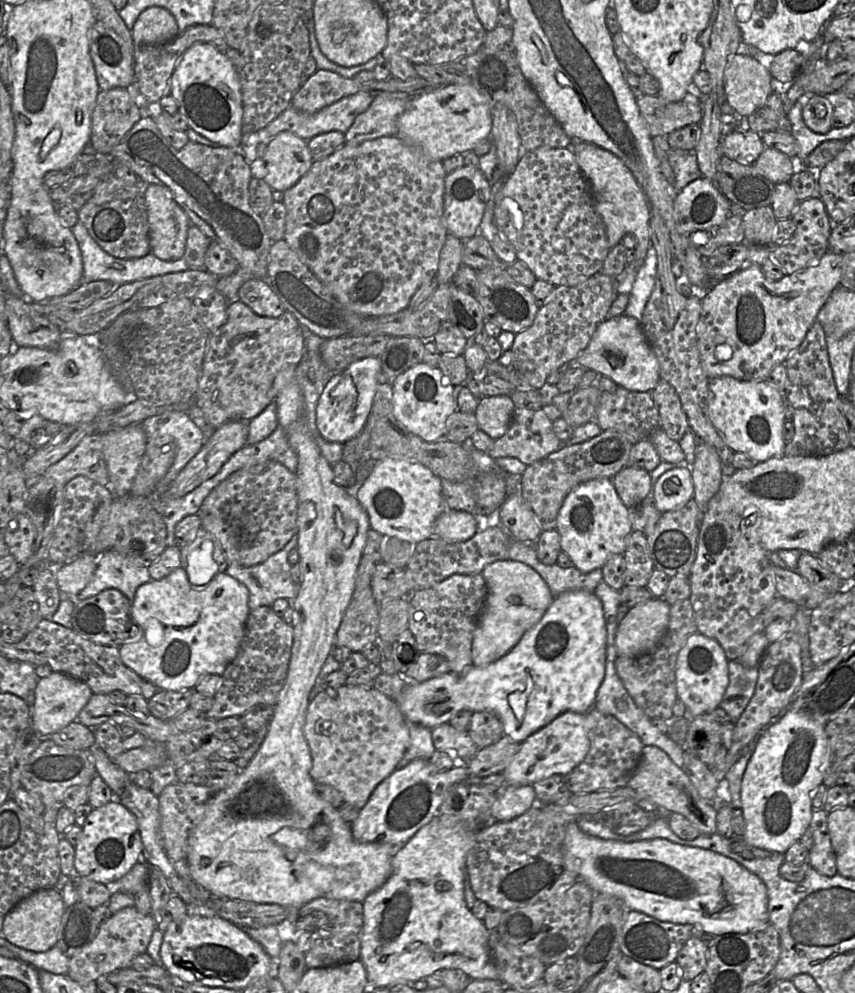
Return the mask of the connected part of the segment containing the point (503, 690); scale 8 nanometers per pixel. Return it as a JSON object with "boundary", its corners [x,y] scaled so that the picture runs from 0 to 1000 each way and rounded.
{"boundary":[[[662,595],[648,602],[633,624],[616,634],[588,662],[565,672],[550,672],[543,678],[520,678],[495,687],[480,687],[462,704],[474,724],[506,734],[539,715],[571,716],[586,726],[588,738],[605,748],[646,727],[658,717],[684,719],[694,713],[708,680],[709,629],[705,610],[695,596]]]}

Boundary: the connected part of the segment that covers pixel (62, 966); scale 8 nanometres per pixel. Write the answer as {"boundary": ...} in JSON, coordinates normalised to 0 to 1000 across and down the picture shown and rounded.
{"boundary":[[[7,947],[6,952],[19,961],[19,965],[35,971],[43,977],[62,981],[78,981],[82,966],[64,952],[53,959],[40,959],[23,955]]]}

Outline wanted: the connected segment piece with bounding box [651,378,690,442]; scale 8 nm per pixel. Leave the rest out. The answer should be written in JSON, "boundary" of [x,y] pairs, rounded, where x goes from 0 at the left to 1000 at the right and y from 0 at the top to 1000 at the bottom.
{"boundary":[[[772,381],[761,396],[771,413],[772,430],[785,442],[794,445],[807,429],[791,393]]]}

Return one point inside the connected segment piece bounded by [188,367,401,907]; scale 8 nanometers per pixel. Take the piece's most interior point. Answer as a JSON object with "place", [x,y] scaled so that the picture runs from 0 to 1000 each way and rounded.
{"place":[271,859]}

